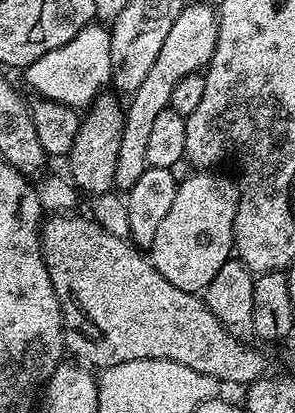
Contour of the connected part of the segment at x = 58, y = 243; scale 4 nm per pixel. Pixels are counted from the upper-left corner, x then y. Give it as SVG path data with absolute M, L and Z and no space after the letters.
M77 212L54 214L44 219L41 228L41 251L51 276L51 288L55 288L59 300L65 348L74 359L93 368L104 368L127 360L166 358L186 368L195 368L195 372L203 372L203 376L211 376L221 384L248 384L266 377L264 356L253 344L242 345L231 336L231 332L219 324L211 308L207 308L204 297L175 288L129 238L115 236L92 217L80 218L79 215Z

